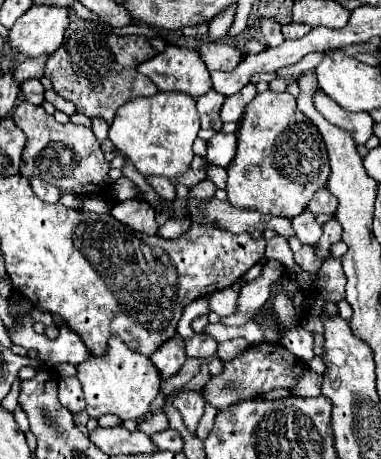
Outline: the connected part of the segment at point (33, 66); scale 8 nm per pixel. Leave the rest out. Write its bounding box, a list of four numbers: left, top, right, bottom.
[16,55,48,83]

